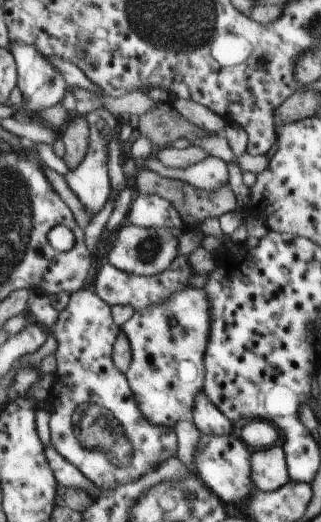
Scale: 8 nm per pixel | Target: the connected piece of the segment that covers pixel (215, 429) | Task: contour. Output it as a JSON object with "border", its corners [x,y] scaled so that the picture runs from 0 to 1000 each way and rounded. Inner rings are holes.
{"border":[[[617,755],[604,770],[598,808],[617,828],[642,835],[707,835],[735,828],[738,816],[713,807],[636,757]]]}

